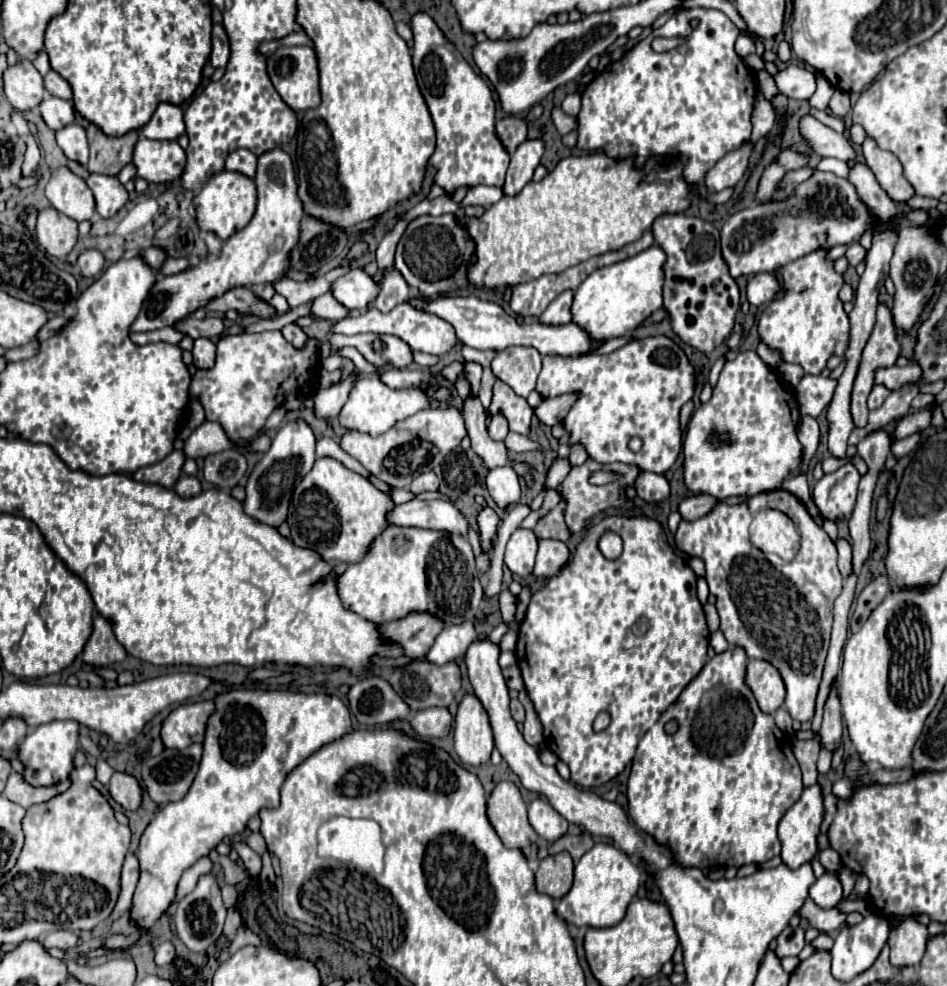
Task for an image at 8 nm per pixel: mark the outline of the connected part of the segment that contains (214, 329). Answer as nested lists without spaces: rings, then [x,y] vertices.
[[[188,318],[188,320],[182,320],[180,324],[174,324],[180,332],[188,334],[190,338],[198,340],[198,338],[220,338],[224,334],[224,320],[220,318],[206,318],[206,320],[196,320],[196,318]]]

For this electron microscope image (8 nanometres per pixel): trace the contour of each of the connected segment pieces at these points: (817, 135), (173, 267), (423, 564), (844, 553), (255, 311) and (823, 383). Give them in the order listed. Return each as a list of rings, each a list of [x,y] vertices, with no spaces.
[[[804,116],[800,120],[802,138],[810,144],[810,148],[820,156],[834,156],[848,164],[856,162],[856,152],[850,140],[844,134],[830,130],[828,126],[820,124],[814,116]]]
[[[168,258],[168,260],[164,260],[160,272],[162,272],[164,276],[168,276],[168,274],[182,272],[184,268],[188,268],[188,260],[186,260],[186,258]]]
[[[388,526],[374,538],[366,556],[338,578],[344,608],[386,624],[408,612],[432,612],[446,624],[476,620],[484,610],[484,590],[474,564],[474,552],[462,534],[426,528]]]
[[[838,540],[836,548],[838,548],[838,568],[840,568],[840,574],[844,578],[848,578],[852,574],[852,548],[850,548],[850,544],[846,540]]]
[[[234,288],[232,292],[226,292],[220,300],[212,300],[208,308],[218,310],[218,312],[236,310],[240,316],[256,316],[256,318],[266,318],[266,320],[278,316],[276,308],[260,300],[250,288]]]
[[[804,376],[796,388],[796,400],[802,414],[818,418],[822,410],[828,408],[838,380],[824,376]]]

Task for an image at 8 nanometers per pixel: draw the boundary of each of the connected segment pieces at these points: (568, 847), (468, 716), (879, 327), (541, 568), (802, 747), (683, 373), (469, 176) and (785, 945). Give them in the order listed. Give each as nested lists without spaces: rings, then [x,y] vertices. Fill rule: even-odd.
[[[586,832],[580,834],[580,836],[570,836],[570,834],[566,834],[566,836],[562,836],[560,840],[556,840],[556,842],[550,846],[550,854],[558,854],[558,852],[566,850],[566,852],[572,854],[574,860],[580,860],[592,846],[594,846],[594,840],[592,840],[592,836],[586,834]]]
[[[476,696],[462,698],[454,718],[454,748],[464,764],[484,766],[494,750],[494,734],[488,714]]]
[[[882,302],[878,304],[878,316],[872,330],[872,336],[862,352],[858,374],[852,388],[852,420],[856,428],[868,424],[868,394],[872,390],[874,370],[880,366],[892,366],[900,356],[898,328],[892,320],[892,310]]]
[[[540,540],[534,574],[540,578],[554,576],[568,562],[568,546],[560,540]]]
[[[796,740],[794,742],[794,756],[796,756],[796,760],[802,768],[804,786],[816,784],[816,778],[818,778],[818,770],[816,770],[818,750],[820,750],[820,744],[816,740]]]
[[[652,336],[612,354],[542,356],[536,392],[542,398],[556,398],[560,394],[578,396],[564,418],[564,428],[570,434],[572,446],[582,444],[592,460],[600,464],[624,462],[640,470],[664,474],[676,462],[682,448],[678,414],[682,404],[694,396],[694,370],[674,340]],[[634,436],[642,440],[642,450],[638,452],[628,448]]]
[[[420,12],[412,18],[412,32],[414,72],[438,136],[436,150],[428,160],[436,168],[434,184],[450,196],[462,186],[504,186],[510,154],[496,134],[496,102],[488,84],[474,74],[470,64],[444,38],[428,14]]]
[[[790,926],[786,928],[778,940],[776,940],[776,956],[784,958],[784,956],[798,956],[800,950],[806,946],[804,940],[804,930],[800,926]]]

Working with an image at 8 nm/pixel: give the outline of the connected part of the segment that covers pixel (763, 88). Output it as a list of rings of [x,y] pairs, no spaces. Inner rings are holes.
[[[760,70],[760,72],[758,72],[758,88],[760,88],[760,92],[764,94],[764,98],[766,98],[768,102],[772,102],[772,98],[780,94],[780,90],[776,88],[774,78],[772,78],[766,70]]]

